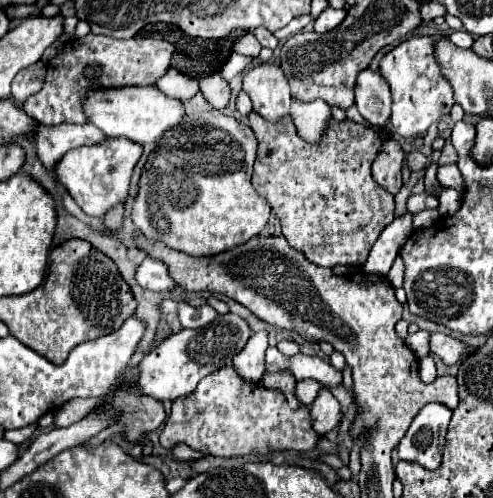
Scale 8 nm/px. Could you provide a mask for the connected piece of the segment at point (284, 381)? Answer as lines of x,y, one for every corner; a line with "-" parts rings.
266,372
260,380
262,386
268,386
268,390
282,390
282,394
286,394
286,400
290,402
290,408
298,408
300,402
294,396
294,386
296,380
290,372

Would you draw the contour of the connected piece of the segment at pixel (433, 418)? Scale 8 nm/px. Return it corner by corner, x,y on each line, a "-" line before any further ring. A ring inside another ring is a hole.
426,404
412,420
406,436
398,444
402,460
418,462
428,470
436,470
442,460
444,436
452,410
442,404

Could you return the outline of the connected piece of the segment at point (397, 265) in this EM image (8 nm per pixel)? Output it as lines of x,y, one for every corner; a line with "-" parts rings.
400,254
396,256
396,260
394,260
394,264
387,275
387,279
391,283
391,285
396,289
402,287
404,278
404,263
402,258
400,258

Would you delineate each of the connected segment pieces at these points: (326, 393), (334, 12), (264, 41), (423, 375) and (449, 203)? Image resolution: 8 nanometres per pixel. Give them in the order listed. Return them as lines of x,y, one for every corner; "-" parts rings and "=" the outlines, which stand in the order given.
320,388
318,400
312,402
310,412
312,412
312,426
322,436
326,432
330,432
342,420
340,404
338,404
338,400
332,396
332,392
328,388
=
326,8
316,20
314,20
314,30
316,32
328,32
332,28
336,28
346,16
346,10
338,10
338,8
=
258,26
258,28
254,28
254,34
256,34
256,38
260,40
260,44
262,44
262,46
272,48
272,50
278,46
278,38
276,38
270,30
266,30
266,28
=
426,356
420,360
420,380
422,382
434,382
436,380
436,364
432,356
=
446,188
446,190
442,190
438,200
440,200
440,206
438,206
440,216
454,214
454,210
458,210
458,206
460,206
460,192
454,188

